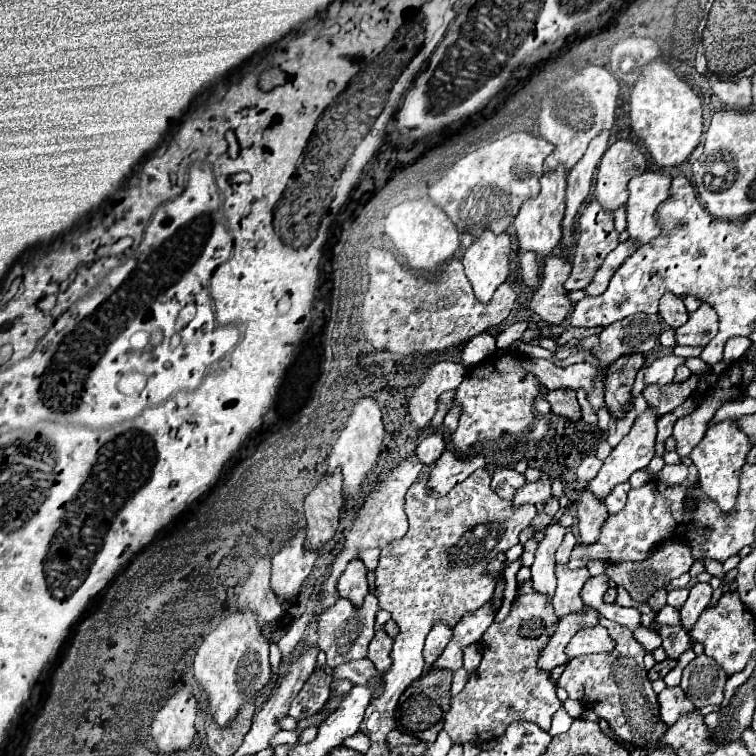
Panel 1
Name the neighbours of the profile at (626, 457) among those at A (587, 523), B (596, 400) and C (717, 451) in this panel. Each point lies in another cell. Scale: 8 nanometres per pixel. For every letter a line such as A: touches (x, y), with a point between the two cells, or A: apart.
A: touches (592, 493)
B: apart
C: apart

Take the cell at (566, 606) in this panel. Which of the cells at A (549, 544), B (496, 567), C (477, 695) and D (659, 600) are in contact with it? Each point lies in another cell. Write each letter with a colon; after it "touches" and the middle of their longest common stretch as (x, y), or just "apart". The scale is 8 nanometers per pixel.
A: touches (555, 581)
B: apart
C: touches (553, 608)
D: apart

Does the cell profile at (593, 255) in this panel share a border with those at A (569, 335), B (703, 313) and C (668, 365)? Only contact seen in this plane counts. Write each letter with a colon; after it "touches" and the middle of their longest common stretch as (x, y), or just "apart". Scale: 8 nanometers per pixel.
A: apart
B: apart
C: apart

